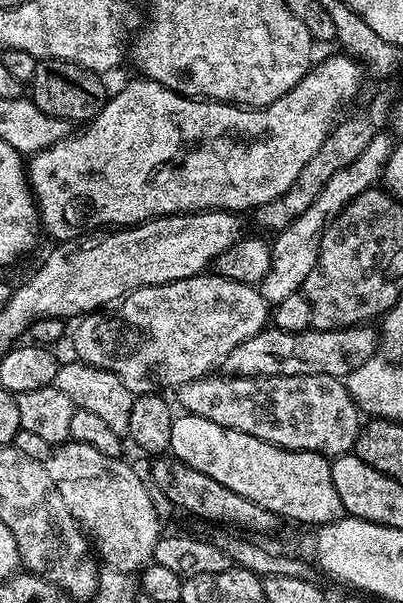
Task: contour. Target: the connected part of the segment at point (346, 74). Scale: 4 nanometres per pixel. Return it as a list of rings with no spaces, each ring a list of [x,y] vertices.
[[[345,53],[337,54],[330,55],[327,59],[320,60],[319,63],[317,60],[307,71],[306,76],[287,95],[272,101],[268,106],[261,109],[181,95],[179,91],[168,89],[157,83],[156,80],[145,77],[137,77],[138,79],[132,80],[131,83],[124,84],[115,95],[113,92],[107,98],[106,103],[100,109],[100,113],[83,126],[86,127],[83,131],[75,130],[66,138],[56,141],[56,145],[29,156],[28,182],[30,188],[34,190],[41,230],[45,234],[47,231],[54,238],[54,241],[65,241],[85,236],[87,233],[97,232],[94,231],[97,227],[106,226],[106,229],[113,227],[121,229],[127,225],[145,223],[148,219],[159,219],[162,215],[181,215],[195,211],[232,211],[235,213],[246,211],[246,213],[250,213],[255,207],[280,197],[280,193],[288,190],[292,181],[296,181],[296,177],[300,177],[300,169],[304,169],[304,165],[308,165],[308,161],[312,159],[312,153],[316,153],[320,149],[320,145],[324,145],[324,141],[330,136],[330,130],[339,118],[338,106],[348,102],[362,87],[363,64],[356,59],[351,59]]]

